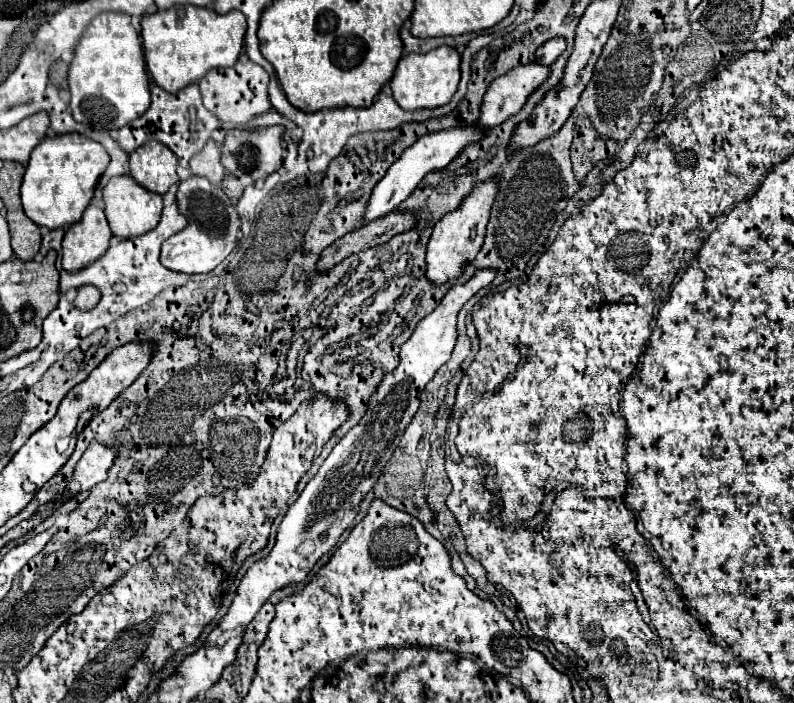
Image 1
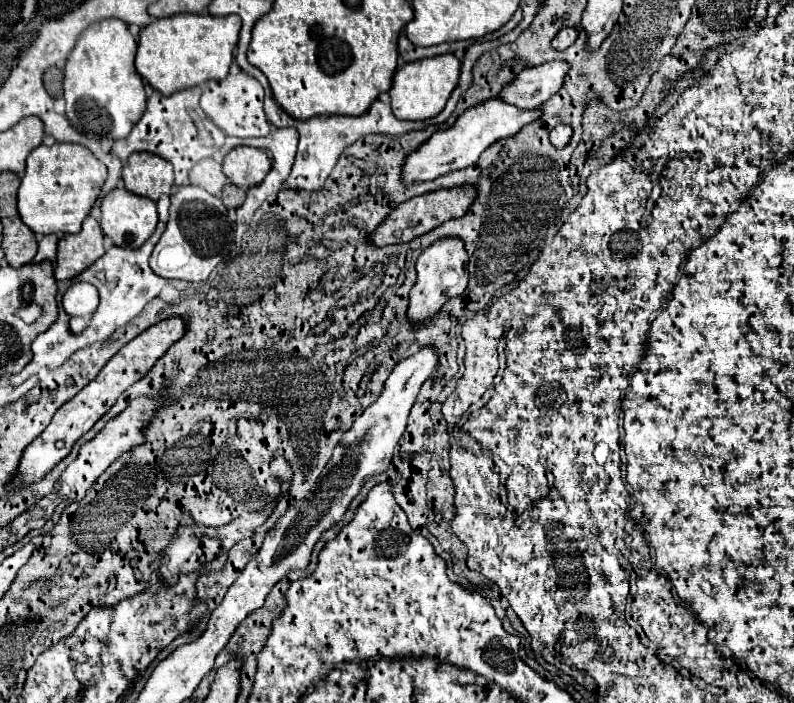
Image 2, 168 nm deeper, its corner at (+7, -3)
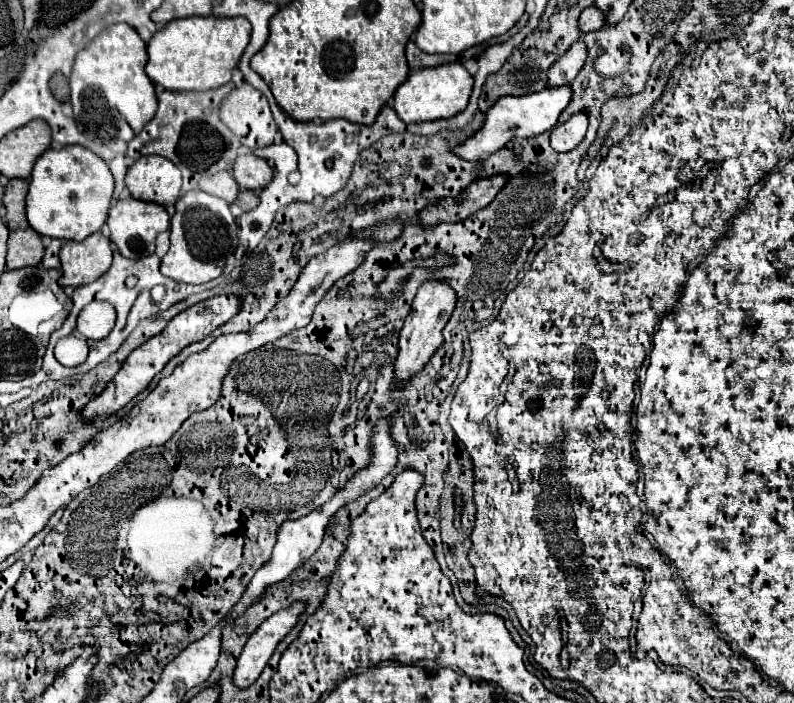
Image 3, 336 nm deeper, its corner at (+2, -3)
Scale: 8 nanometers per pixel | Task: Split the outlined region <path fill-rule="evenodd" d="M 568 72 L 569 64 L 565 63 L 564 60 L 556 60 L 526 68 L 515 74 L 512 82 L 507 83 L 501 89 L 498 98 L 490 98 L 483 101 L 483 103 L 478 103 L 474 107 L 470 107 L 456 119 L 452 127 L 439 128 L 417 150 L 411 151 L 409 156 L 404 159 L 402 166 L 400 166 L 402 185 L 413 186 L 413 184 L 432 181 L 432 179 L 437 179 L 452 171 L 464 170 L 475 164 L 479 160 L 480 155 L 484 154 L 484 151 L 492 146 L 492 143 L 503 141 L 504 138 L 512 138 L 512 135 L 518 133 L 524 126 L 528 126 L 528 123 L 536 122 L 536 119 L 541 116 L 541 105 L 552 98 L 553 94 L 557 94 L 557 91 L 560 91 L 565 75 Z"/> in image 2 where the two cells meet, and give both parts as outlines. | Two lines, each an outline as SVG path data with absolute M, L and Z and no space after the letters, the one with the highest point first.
M564 60L526 68L515 74L512 82L504 85L498 98L524 110L540 108L553 94L560 91L568 72L569 64Z
M490 98L478 103L463 112L452 127L439 128L417 150L409 153L400 166L402 185L413 186L413 184L432 181L452 171L464 170L472 166L479 160L480 155L492 146L492 143L503 141L504 138L512 138L512 135L518 133L524 126L528 126L528 123L536 122L540 116L540 108L524 110L505 103L500 98Z

